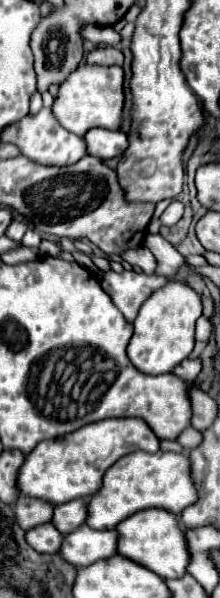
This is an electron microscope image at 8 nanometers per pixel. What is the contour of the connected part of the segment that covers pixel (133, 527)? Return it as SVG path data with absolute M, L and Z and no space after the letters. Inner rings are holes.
M144 509L134 513L130 519L124 519L116 527L120 539L118 539L118 553L142 563L144 567L152 569L154 573L162 575L164 579L180 579L186 575L190 565L190 549L186 541L186 531L180 527L178 515L162 509Z

